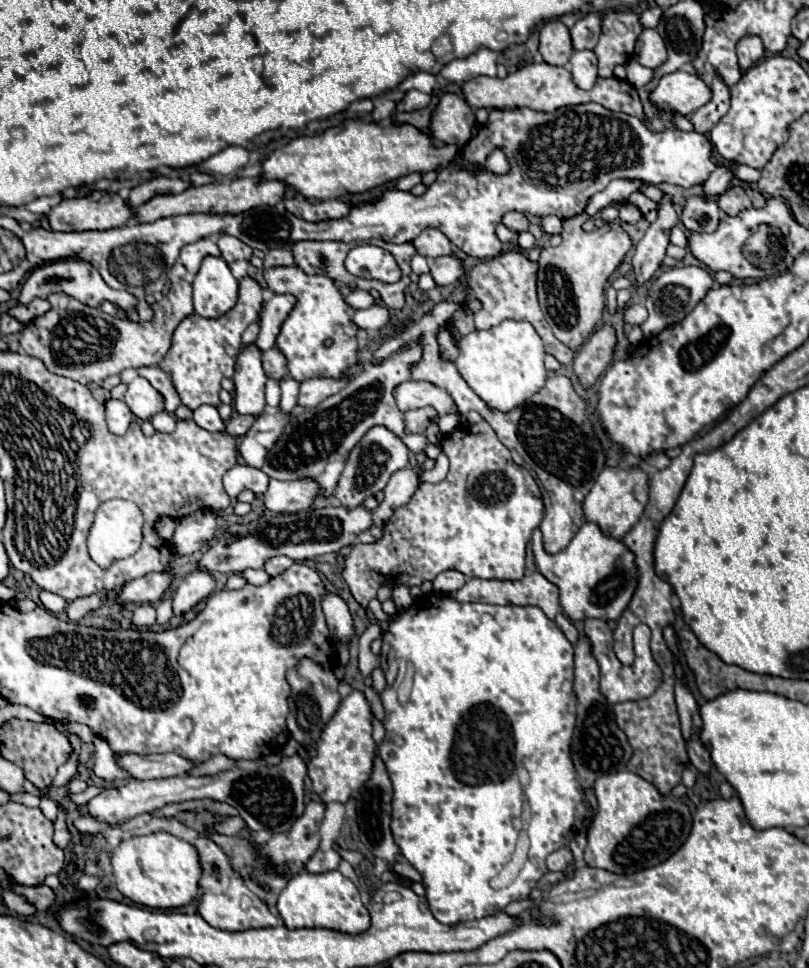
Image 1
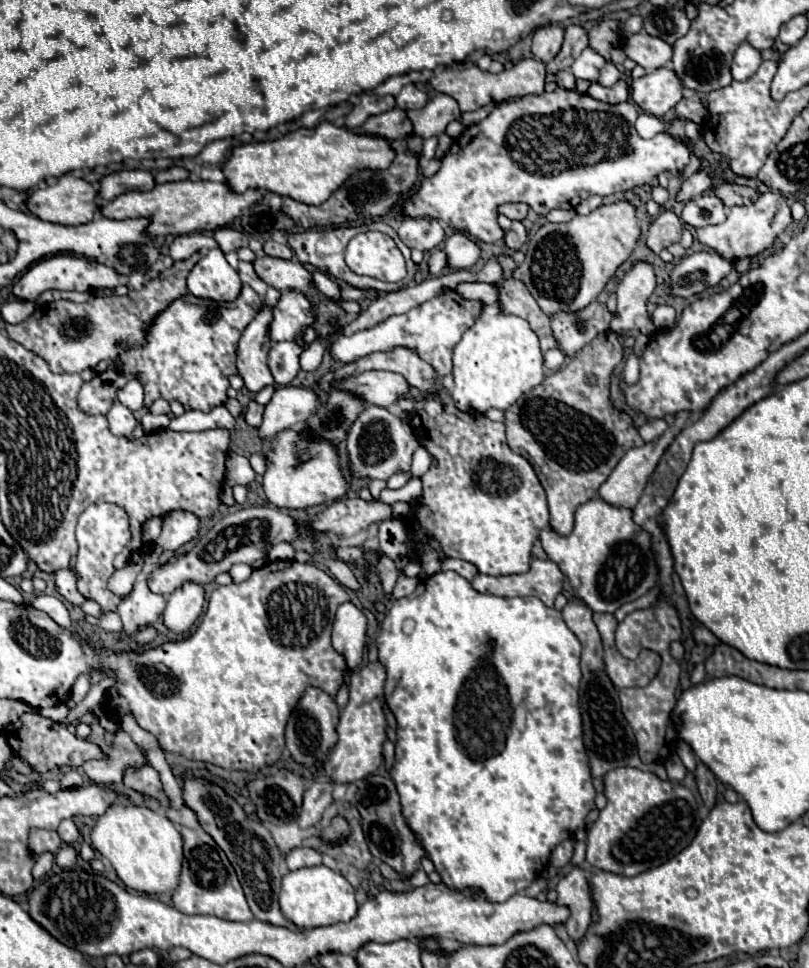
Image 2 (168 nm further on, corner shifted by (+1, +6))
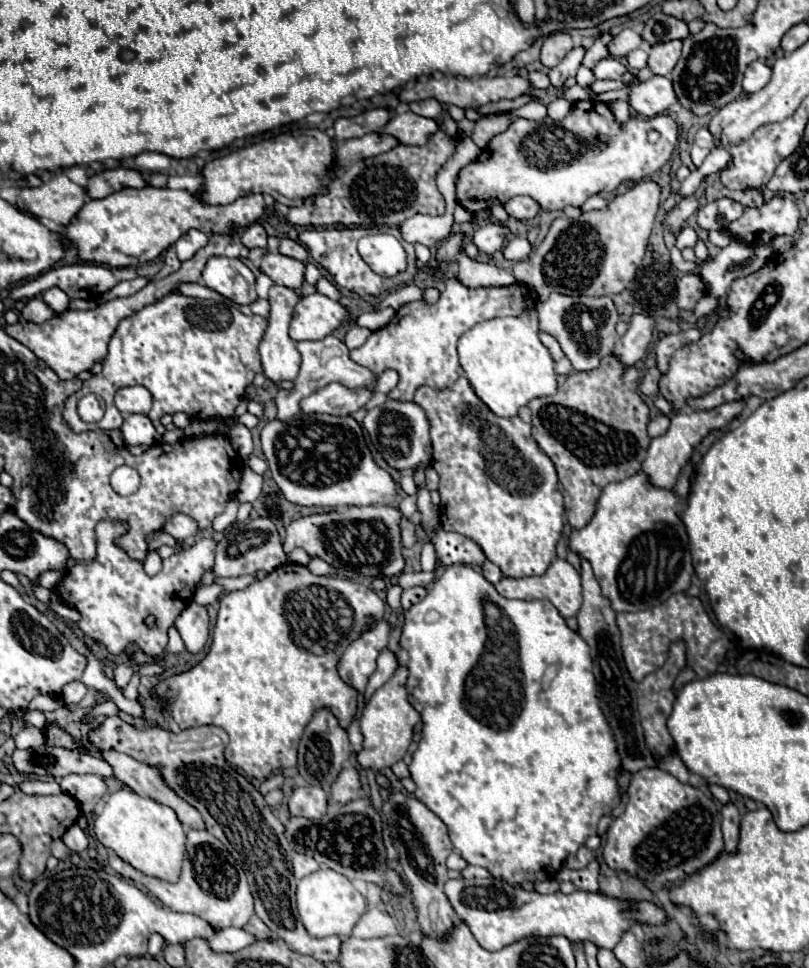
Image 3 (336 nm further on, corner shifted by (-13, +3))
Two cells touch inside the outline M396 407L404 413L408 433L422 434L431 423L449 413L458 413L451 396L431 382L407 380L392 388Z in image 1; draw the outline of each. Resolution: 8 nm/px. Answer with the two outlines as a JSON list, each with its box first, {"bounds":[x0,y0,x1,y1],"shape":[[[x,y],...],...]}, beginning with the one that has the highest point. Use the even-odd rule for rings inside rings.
[{"bounds":[392,379,458,417],"shape":[[[413,379],[403,381],[392,388],[392,396],[395,398],[396,407],[403,413],[424,408],[424,406],[433,406],[439,413],[439,417],[449,413],[458,413],[451,396],[431,382]]]},{"bounds":[404,406,439,434],"shape":[[[424,406],[424,408],[404,412],[407,431],[411,434],[424,433],[429,425],[436,422],[439,418],[439,413],[433,406]]]}]

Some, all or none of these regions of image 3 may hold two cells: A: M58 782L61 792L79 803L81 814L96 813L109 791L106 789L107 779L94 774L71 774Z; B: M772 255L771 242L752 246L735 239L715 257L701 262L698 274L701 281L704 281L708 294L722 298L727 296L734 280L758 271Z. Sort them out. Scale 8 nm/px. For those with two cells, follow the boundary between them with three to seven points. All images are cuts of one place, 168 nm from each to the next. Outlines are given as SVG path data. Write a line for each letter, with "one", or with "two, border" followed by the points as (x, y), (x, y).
A: one
B: one

